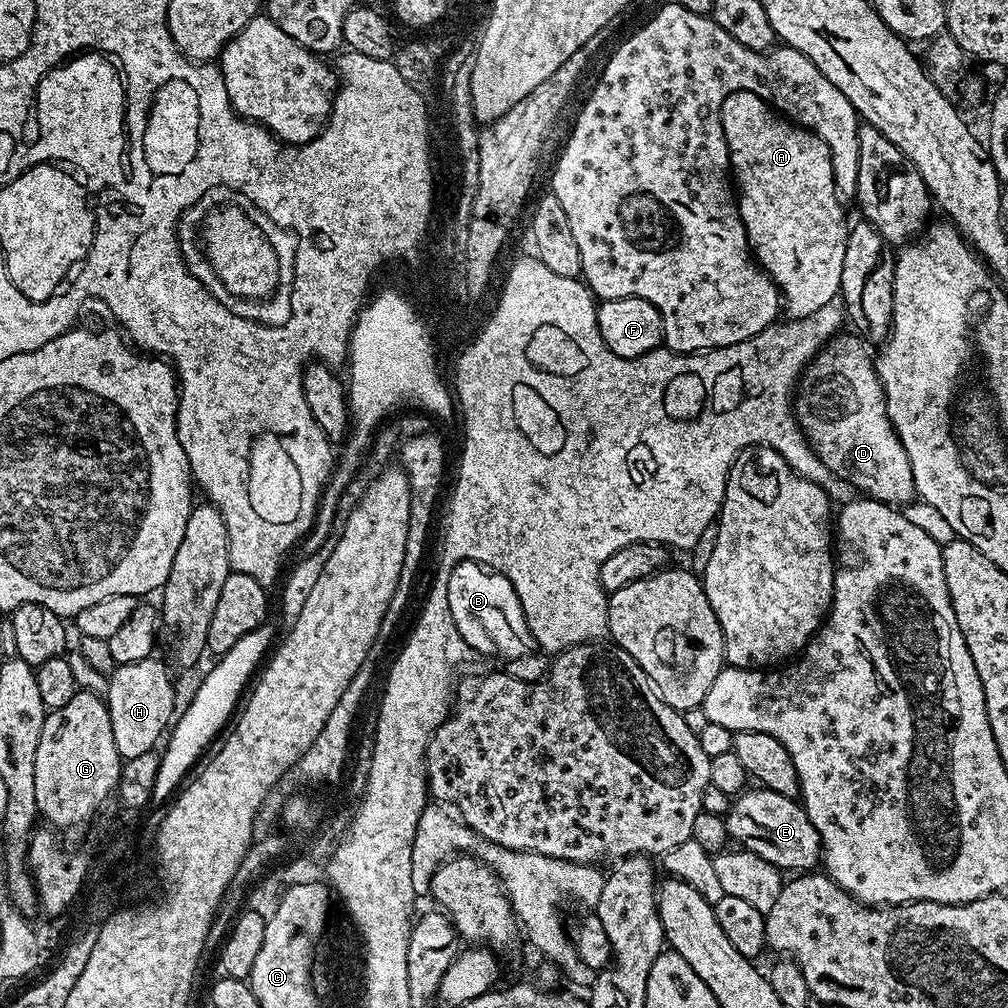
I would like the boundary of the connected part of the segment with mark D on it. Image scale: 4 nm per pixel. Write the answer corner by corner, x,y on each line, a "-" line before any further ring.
837,334
816,353
816,359
811,364
805,367
802,373
802,379
798,385
798,391
794,396
794,411
796,421
800,423
800,431
804,433
808,443
812,445
812,451
819,456
821,462
825,464
828,471
833,476
841,481
847,482
853,489
861,488
861,493
869,494
875,499
882,499
885,503
890,503
894,506
907,506
917,499
916,487
914,486
914,478
912,477
912,467
910,466
910,458
906,456
906,450
902,446
902,442
898,438
898,434
894,430
894,426
888,417
888,407
884,401
884,387
880,385
880,375
876,372
876,366
873,357
868,356
868,352
855,340
857,337
844,336
845,334

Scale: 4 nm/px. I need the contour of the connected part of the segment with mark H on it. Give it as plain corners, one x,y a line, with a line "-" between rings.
148,657
115,665
108,676
109,688
104,700
111,718
114,742
123,761
153,751
160,734
165,733
175,715
174,688
168,670
156,659

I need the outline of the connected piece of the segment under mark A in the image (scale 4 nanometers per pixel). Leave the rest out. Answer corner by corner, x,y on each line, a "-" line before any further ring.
735,92
724,99
722,130
728,147
730,172
738,185
740,217
756,263
776,283
789,317
809,316
814,310
822,310
826,302
837,299
840,291
842,261
850,227
849,221
844,221
845,205
836,194
832,159
826,142
809,132
807,127
793,124
758,92

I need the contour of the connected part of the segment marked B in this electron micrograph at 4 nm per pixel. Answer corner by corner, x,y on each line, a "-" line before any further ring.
462,560
455,564
448,573
448,605
458,634
462,634
466,646
473,653
481,652
484,656
504,655
504,658
511,658
523,652
537,651
536,639
532,637
532,631
524,617
522,602
510,578
506,578
493,568
488,568
485,564
475,564
473,560

